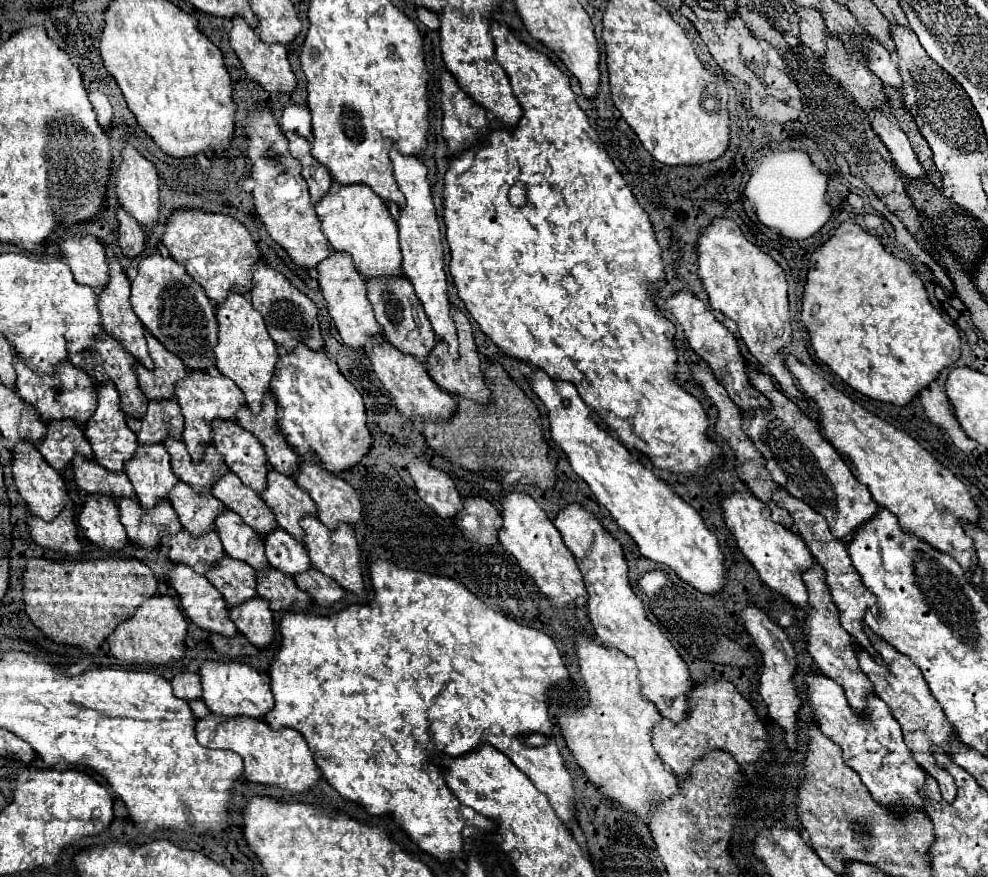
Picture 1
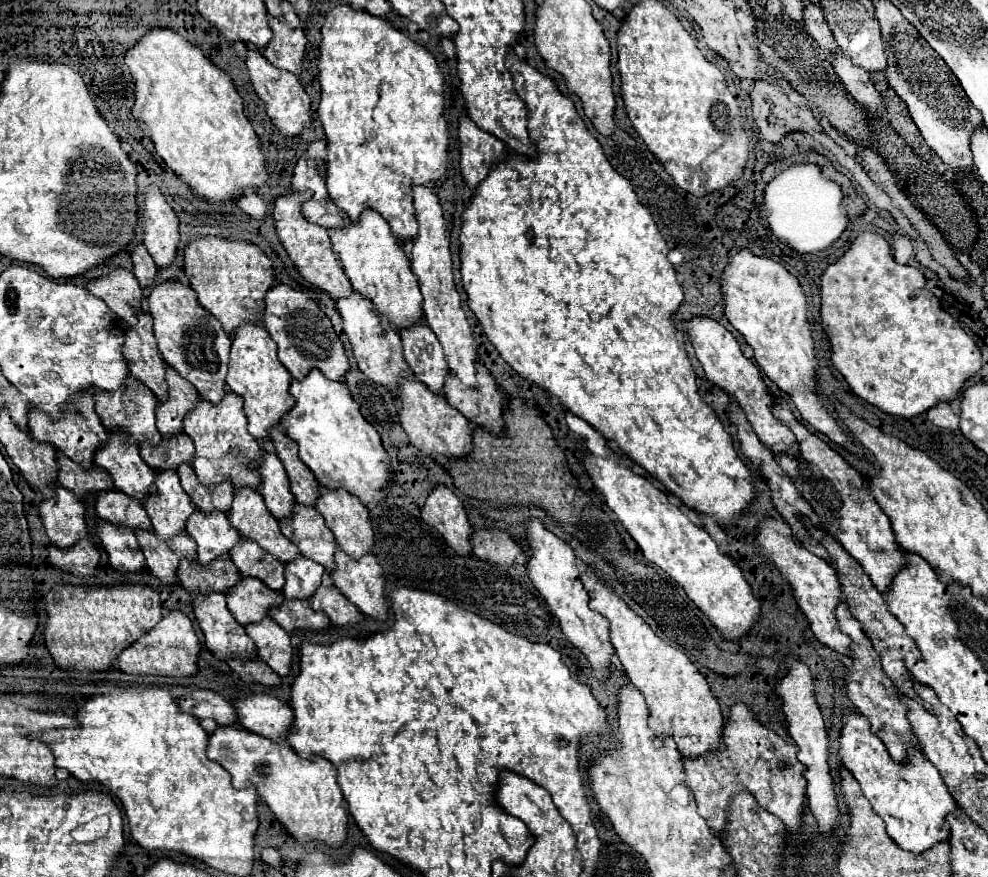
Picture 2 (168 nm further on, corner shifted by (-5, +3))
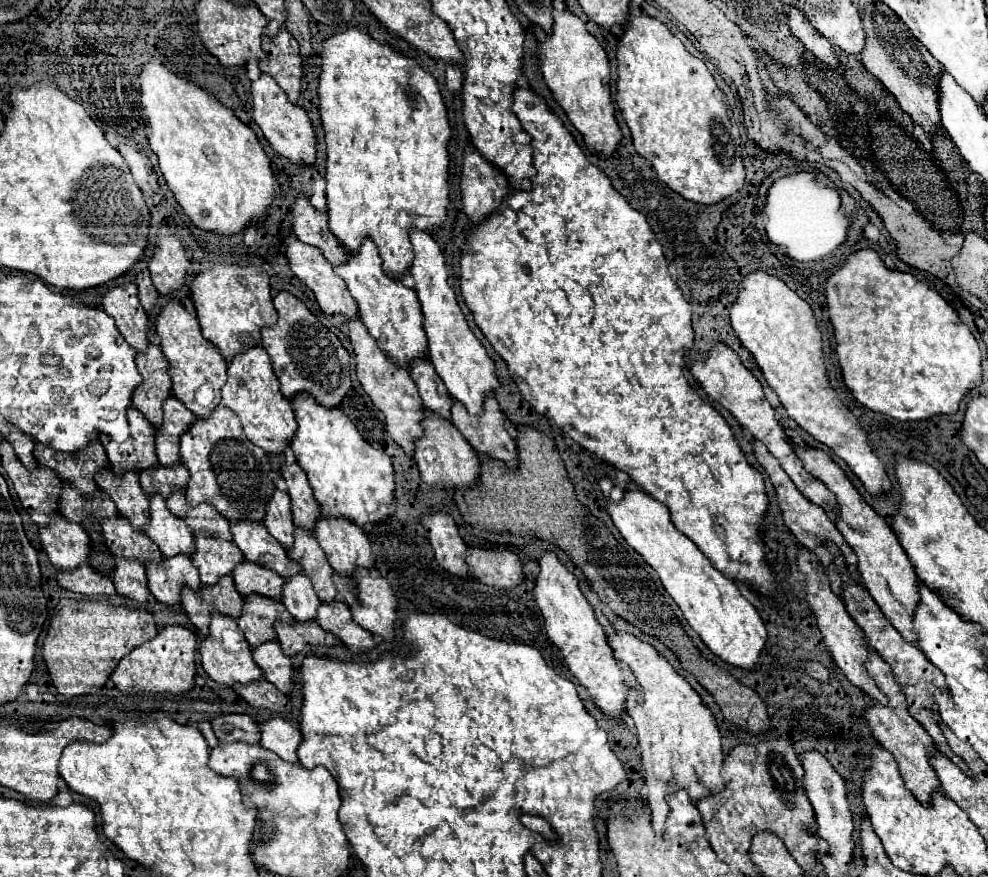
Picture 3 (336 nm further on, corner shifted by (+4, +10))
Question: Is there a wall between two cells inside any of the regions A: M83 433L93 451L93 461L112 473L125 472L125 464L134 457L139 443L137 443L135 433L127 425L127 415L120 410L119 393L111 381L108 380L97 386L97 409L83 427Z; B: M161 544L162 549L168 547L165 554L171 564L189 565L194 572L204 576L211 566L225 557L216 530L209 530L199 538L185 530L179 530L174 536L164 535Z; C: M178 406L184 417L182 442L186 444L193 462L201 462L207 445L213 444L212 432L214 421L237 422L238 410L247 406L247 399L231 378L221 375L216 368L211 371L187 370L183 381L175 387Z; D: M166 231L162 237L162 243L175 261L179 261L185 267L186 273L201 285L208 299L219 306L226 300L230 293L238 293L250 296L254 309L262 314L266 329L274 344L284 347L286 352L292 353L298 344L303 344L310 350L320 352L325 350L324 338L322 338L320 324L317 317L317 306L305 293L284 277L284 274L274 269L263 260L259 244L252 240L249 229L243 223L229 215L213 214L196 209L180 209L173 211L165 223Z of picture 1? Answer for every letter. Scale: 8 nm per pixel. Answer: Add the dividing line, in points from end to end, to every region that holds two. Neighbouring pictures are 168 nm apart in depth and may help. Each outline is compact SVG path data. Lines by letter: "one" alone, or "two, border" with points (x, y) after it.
A: one
B: one
C: one
D: two, border (261, 258), (252, 266), (250, 295)

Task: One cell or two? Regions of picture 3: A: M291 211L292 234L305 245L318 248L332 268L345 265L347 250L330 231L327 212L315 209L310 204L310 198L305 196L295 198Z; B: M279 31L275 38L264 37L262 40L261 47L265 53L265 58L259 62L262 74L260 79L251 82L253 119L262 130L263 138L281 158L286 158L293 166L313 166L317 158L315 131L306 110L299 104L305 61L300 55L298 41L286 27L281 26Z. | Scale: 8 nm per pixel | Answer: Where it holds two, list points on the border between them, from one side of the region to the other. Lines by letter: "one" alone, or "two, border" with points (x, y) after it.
A: one
B: two, border (262, 74), (268, 74), (283, 90), (287, 99), (292, 103), (298, 104)

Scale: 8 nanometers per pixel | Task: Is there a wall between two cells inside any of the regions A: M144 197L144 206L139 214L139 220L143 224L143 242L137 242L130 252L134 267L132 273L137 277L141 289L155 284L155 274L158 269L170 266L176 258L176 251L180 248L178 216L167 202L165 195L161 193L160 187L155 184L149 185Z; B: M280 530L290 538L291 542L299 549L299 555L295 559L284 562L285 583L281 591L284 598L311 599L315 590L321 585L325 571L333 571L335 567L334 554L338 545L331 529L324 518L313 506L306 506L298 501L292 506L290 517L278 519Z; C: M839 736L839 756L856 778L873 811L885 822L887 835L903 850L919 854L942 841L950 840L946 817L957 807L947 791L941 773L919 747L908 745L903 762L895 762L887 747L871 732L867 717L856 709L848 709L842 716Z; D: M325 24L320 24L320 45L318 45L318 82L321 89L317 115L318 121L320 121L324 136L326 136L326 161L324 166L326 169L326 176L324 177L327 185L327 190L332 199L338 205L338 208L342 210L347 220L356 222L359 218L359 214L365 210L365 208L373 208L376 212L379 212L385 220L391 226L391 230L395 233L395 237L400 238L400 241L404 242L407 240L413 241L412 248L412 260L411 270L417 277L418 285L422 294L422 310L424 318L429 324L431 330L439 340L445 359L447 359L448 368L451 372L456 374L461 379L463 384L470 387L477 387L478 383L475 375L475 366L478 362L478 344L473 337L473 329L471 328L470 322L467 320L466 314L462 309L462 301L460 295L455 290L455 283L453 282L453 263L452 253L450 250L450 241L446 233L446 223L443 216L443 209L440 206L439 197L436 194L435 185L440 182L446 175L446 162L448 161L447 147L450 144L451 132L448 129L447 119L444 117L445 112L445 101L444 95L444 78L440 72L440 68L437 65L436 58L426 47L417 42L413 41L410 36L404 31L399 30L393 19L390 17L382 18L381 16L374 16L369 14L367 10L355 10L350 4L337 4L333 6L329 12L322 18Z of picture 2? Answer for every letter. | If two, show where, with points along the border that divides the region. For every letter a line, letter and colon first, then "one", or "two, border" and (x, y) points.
A: two, border (143, 242), (144, 247), (158, 268)
B: two, border (299, 553), (317, 561), (326, 570)
C: one
D: two, border (434, 187), (416, 183), (411, 188), (414, 218), (418, 225), (416, 234), (411, 238)

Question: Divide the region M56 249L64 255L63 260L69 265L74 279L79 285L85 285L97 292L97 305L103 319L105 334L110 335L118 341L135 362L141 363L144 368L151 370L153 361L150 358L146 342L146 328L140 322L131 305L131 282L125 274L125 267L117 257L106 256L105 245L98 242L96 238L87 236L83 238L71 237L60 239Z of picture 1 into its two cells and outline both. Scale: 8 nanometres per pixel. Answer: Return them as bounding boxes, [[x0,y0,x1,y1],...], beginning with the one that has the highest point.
[[56,236,110,292],[97,257,153,370]]

